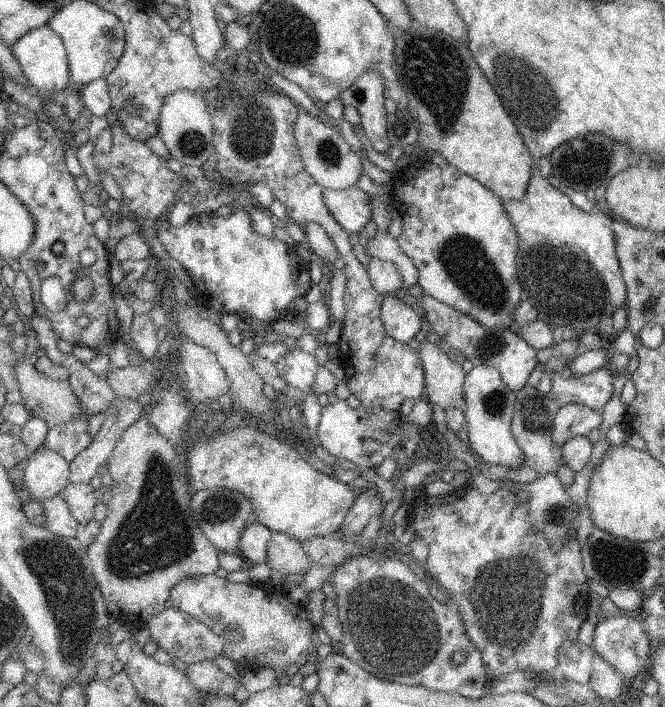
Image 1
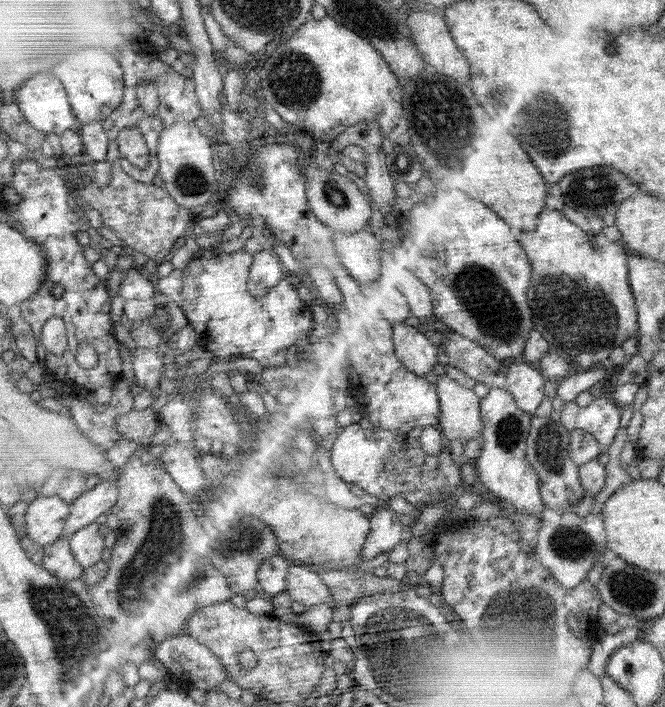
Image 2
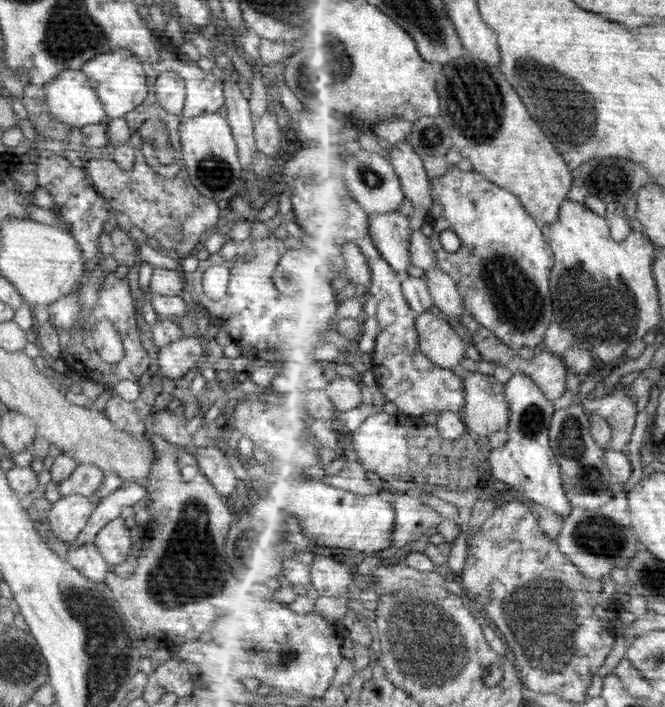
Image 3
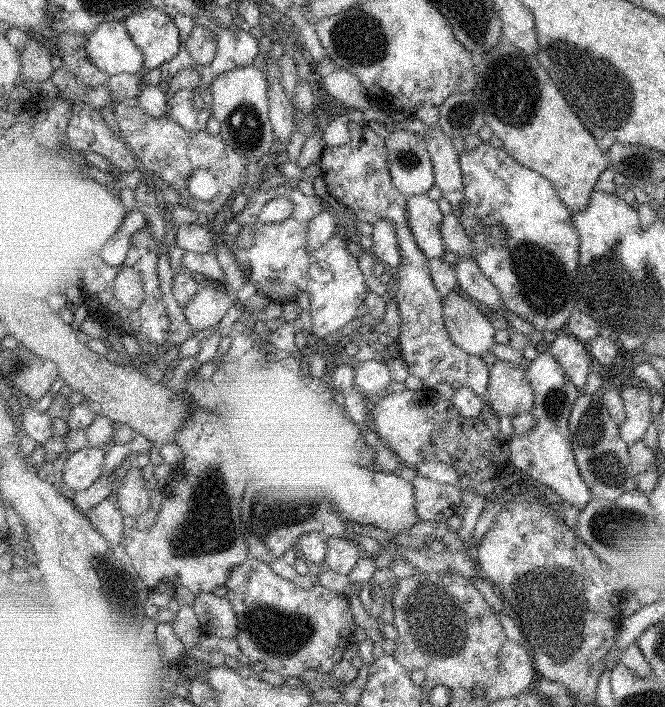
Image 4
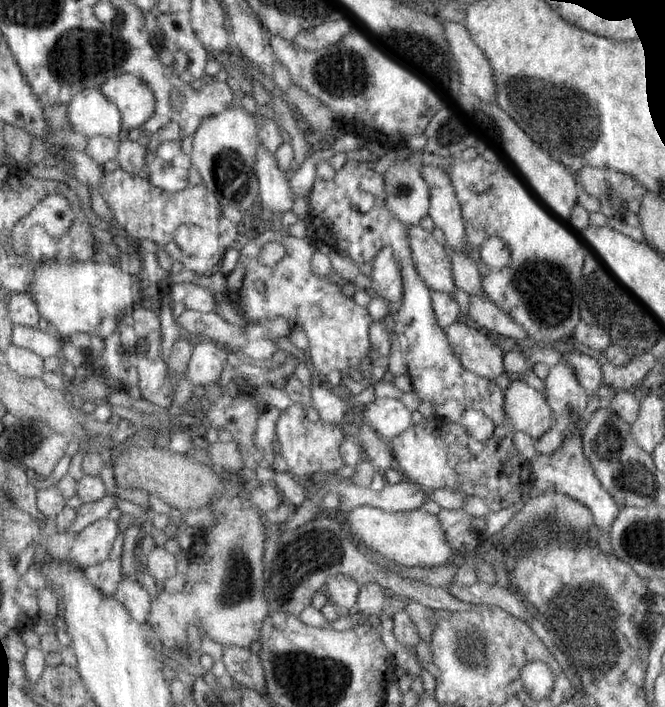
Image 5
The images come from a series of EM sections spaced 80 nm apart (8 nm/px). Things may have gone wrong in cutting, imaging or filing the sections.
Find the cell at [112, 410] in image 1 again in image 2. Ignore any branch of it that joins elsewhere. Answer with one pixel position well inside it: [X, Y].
[86, 507]

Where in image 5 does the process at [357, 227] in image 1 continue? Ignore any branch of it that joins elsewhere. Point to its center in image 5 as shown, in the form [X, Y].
[430, 261]

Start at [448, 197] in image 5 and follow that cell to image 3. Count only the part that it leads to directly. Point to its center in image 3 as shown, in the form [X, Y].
[406, 163]

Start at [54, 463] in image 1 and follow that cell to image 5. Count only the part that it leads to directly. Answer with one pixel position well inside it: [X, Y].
[92, 545]

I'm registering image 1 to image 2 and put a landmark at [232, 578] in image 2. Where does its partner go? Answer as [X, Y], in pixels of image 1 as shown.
[222, 549]

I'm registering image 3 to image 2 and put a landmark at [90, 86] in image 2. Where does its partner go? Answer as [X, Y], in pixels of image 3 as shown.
[113, 81]

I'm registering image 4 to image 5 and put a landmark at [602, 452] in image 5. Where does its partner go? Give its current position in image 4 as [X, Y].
[585, 443]

